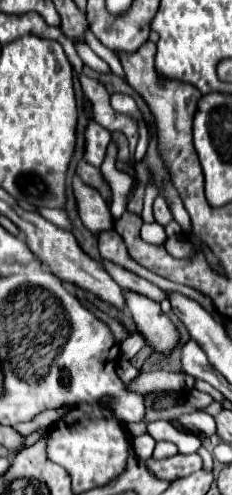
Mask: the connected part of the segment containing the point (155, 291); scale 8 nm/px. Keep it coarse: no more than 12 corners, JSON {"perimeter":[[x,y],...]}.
{"perimeter":[[102,265],[124,291],[144,295],[158,303],[168,299],[168,291],[150,281],[110,265]]}

